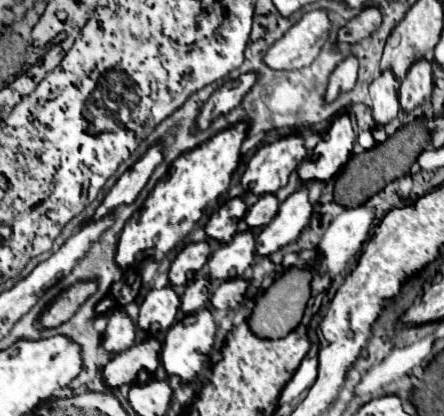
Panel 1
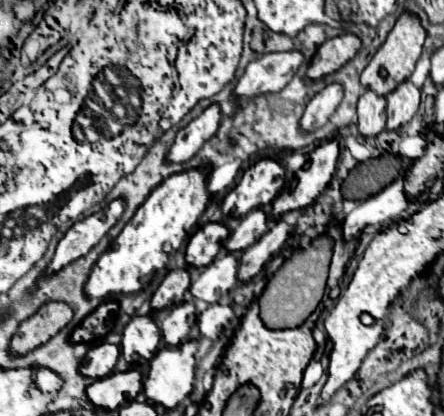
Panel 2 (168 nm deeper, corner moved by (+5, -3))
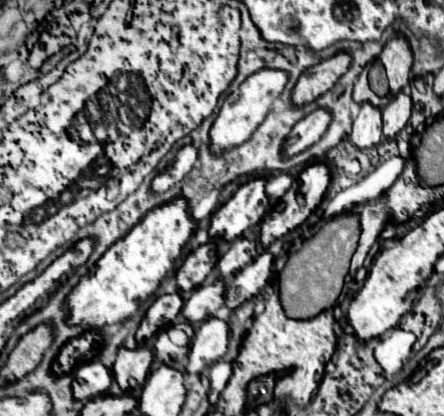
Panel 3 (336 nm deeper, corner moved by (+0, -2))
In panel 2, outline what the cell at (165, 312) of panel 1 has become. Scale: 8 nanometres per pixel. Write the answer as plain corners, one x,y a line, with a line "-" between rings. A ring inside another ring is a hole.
146,315
146,317
134,317
122,331
122,343
120,343
120,355
122,359
126,361
128,367
142,367
144,363
148,363
156,349
160,345
160,331
158,327
152,323
152,317

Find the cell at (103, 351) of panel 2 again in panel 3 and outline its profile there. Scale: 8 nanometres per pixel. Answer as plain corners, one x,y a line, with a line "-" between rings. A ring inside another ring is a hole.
91,360
77,366
75,382
79,384
73,384
73,396
77,400
87,400
105,394
113,382
113,374
101,360

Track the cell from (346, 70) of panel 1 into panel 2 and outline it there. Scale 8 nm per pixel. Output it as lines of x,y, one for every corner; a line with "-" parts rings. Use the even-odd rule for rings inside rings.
336,83
326,85
306,105
304,115
300,119
300,129
304,133
320,129
330,119
330,115
336,111
336,107
338,107
340,101
342,101
342,85
336,85

